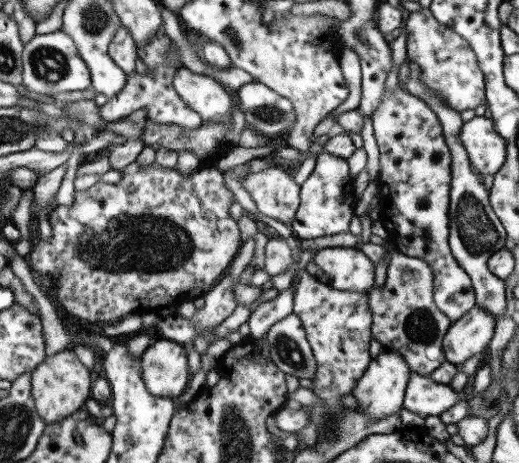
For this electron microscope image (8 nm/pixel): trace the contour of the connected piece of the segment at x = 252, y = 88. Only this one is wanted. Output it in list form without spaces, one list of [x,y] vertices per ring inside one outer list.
[[[262,82],[246,83],[236,94],[248,127],[269,138],[280,138],[288,133],[288,126],[294,125],[292,102]]]

